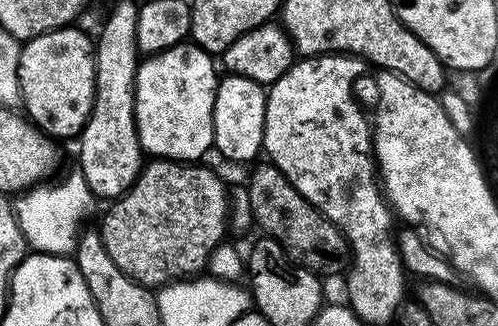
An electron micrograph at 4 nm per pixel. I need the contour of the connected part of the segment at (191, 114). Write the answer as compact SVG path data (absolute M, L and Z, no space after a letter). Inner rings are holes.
M184 42L164 52L148 55L135 75L135 125L139 145L148 157L176 162L199 162L202 156L212 151L215 143L213 134L213 102L217 87L215 64L212 53L195 44Z

